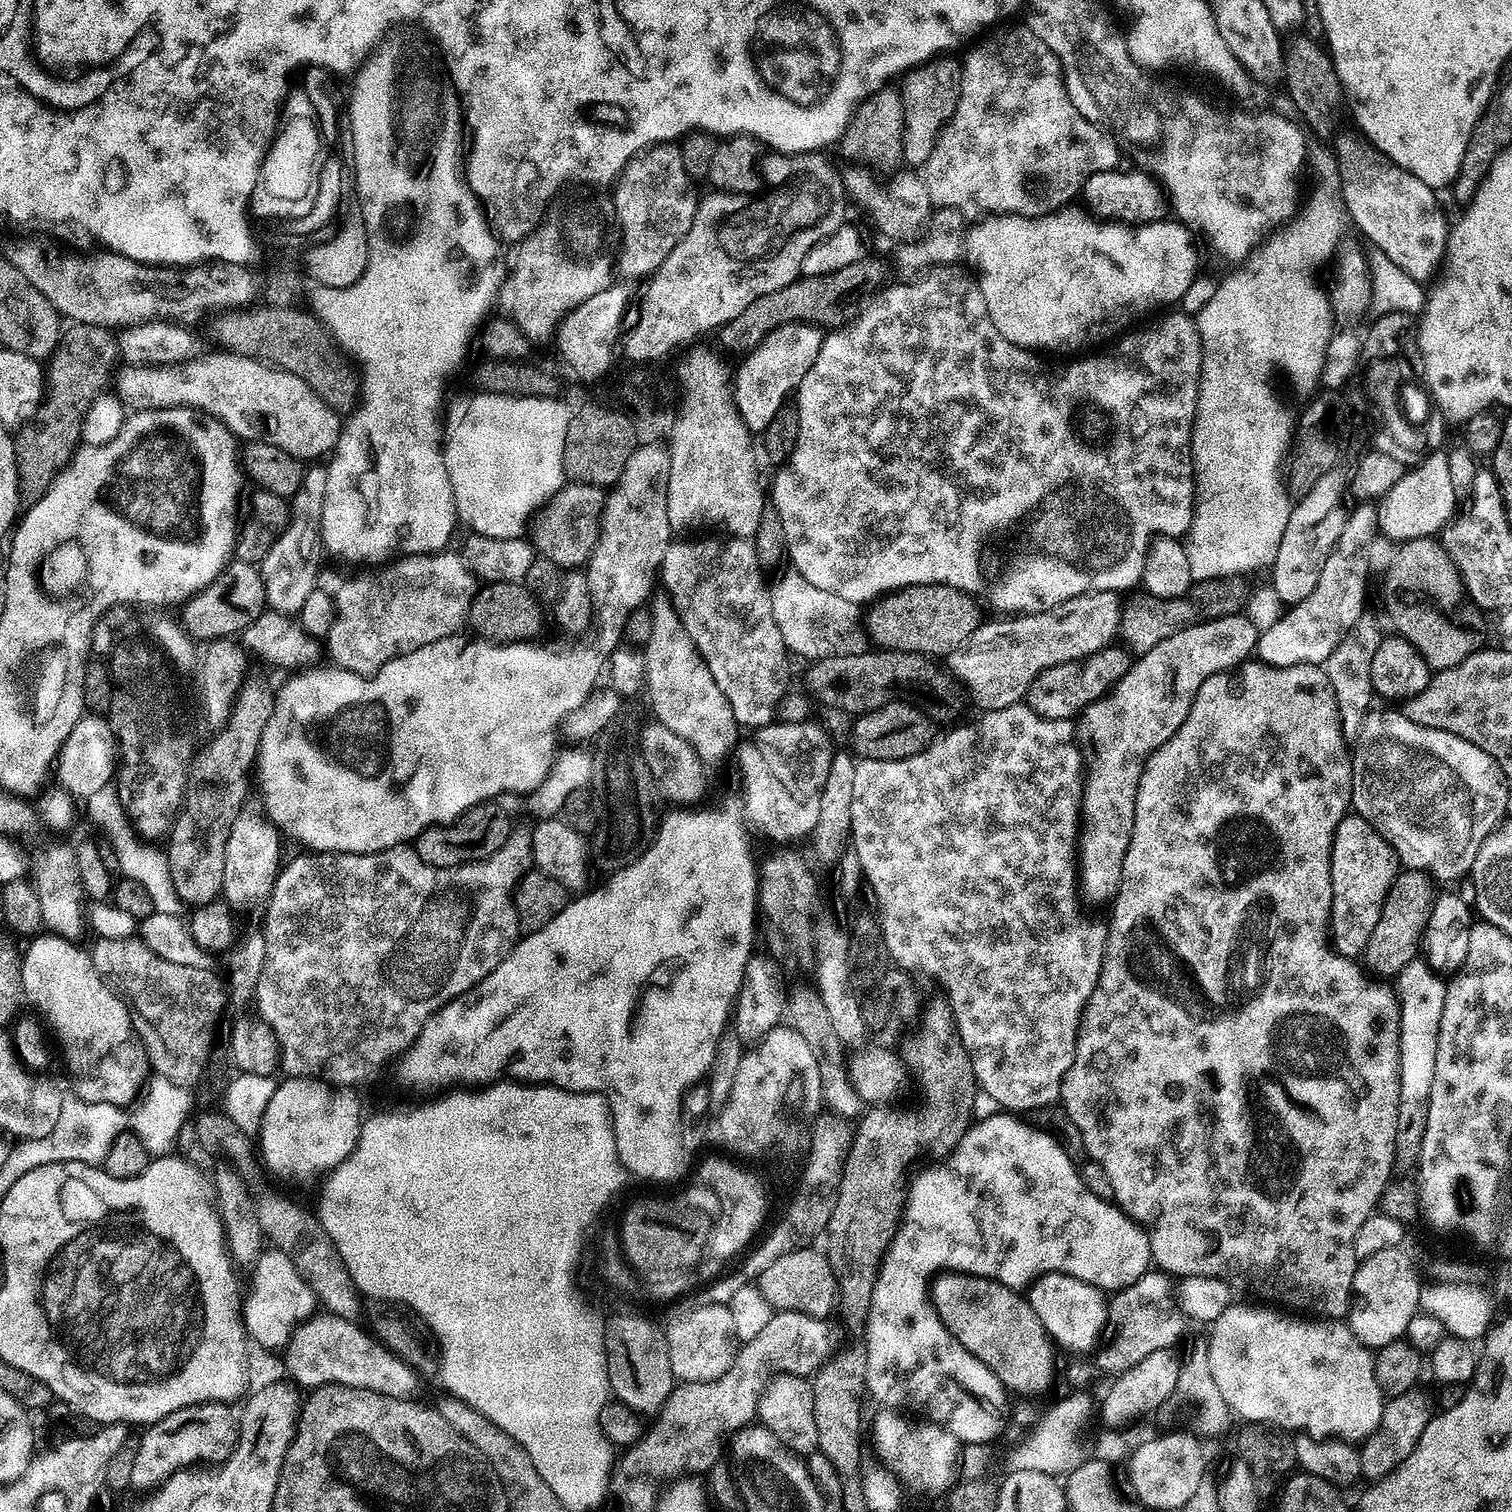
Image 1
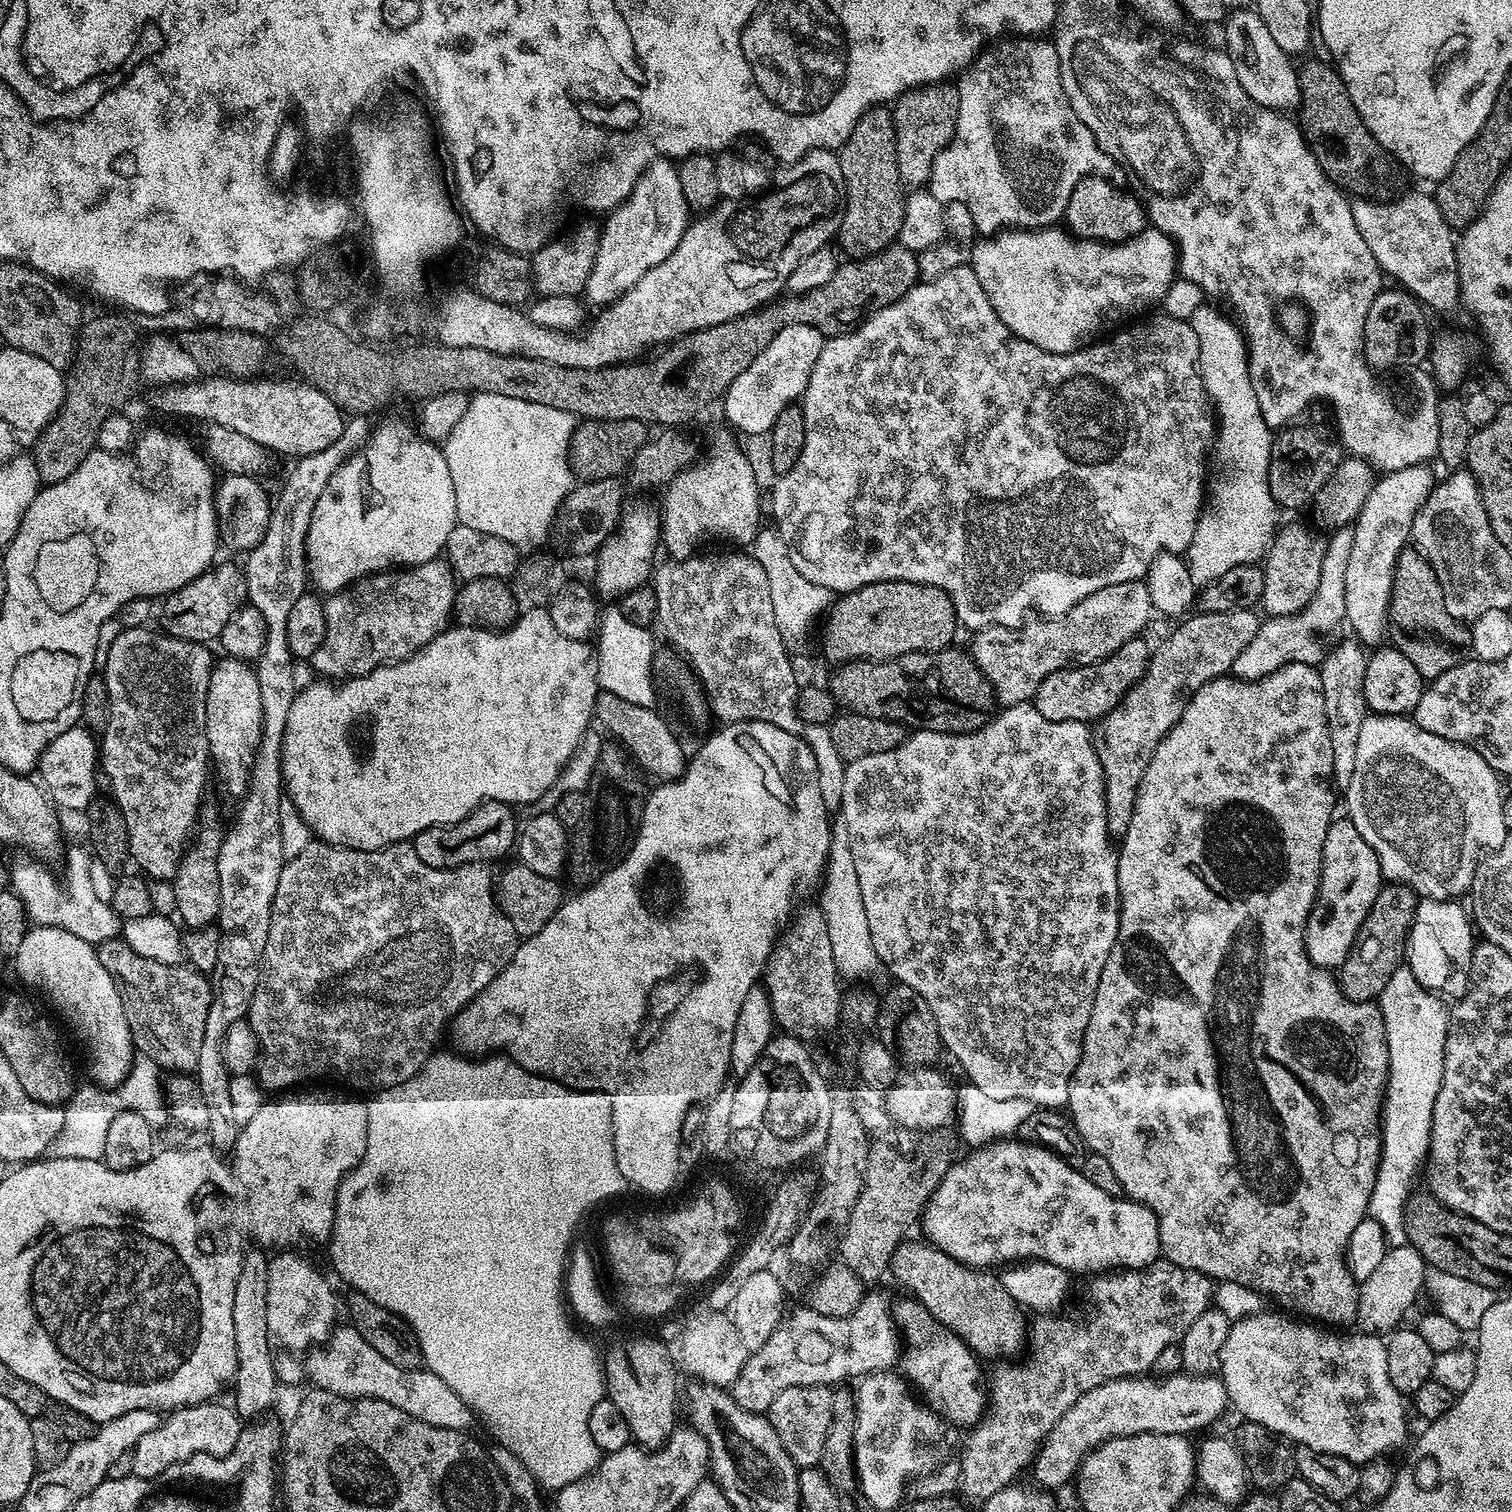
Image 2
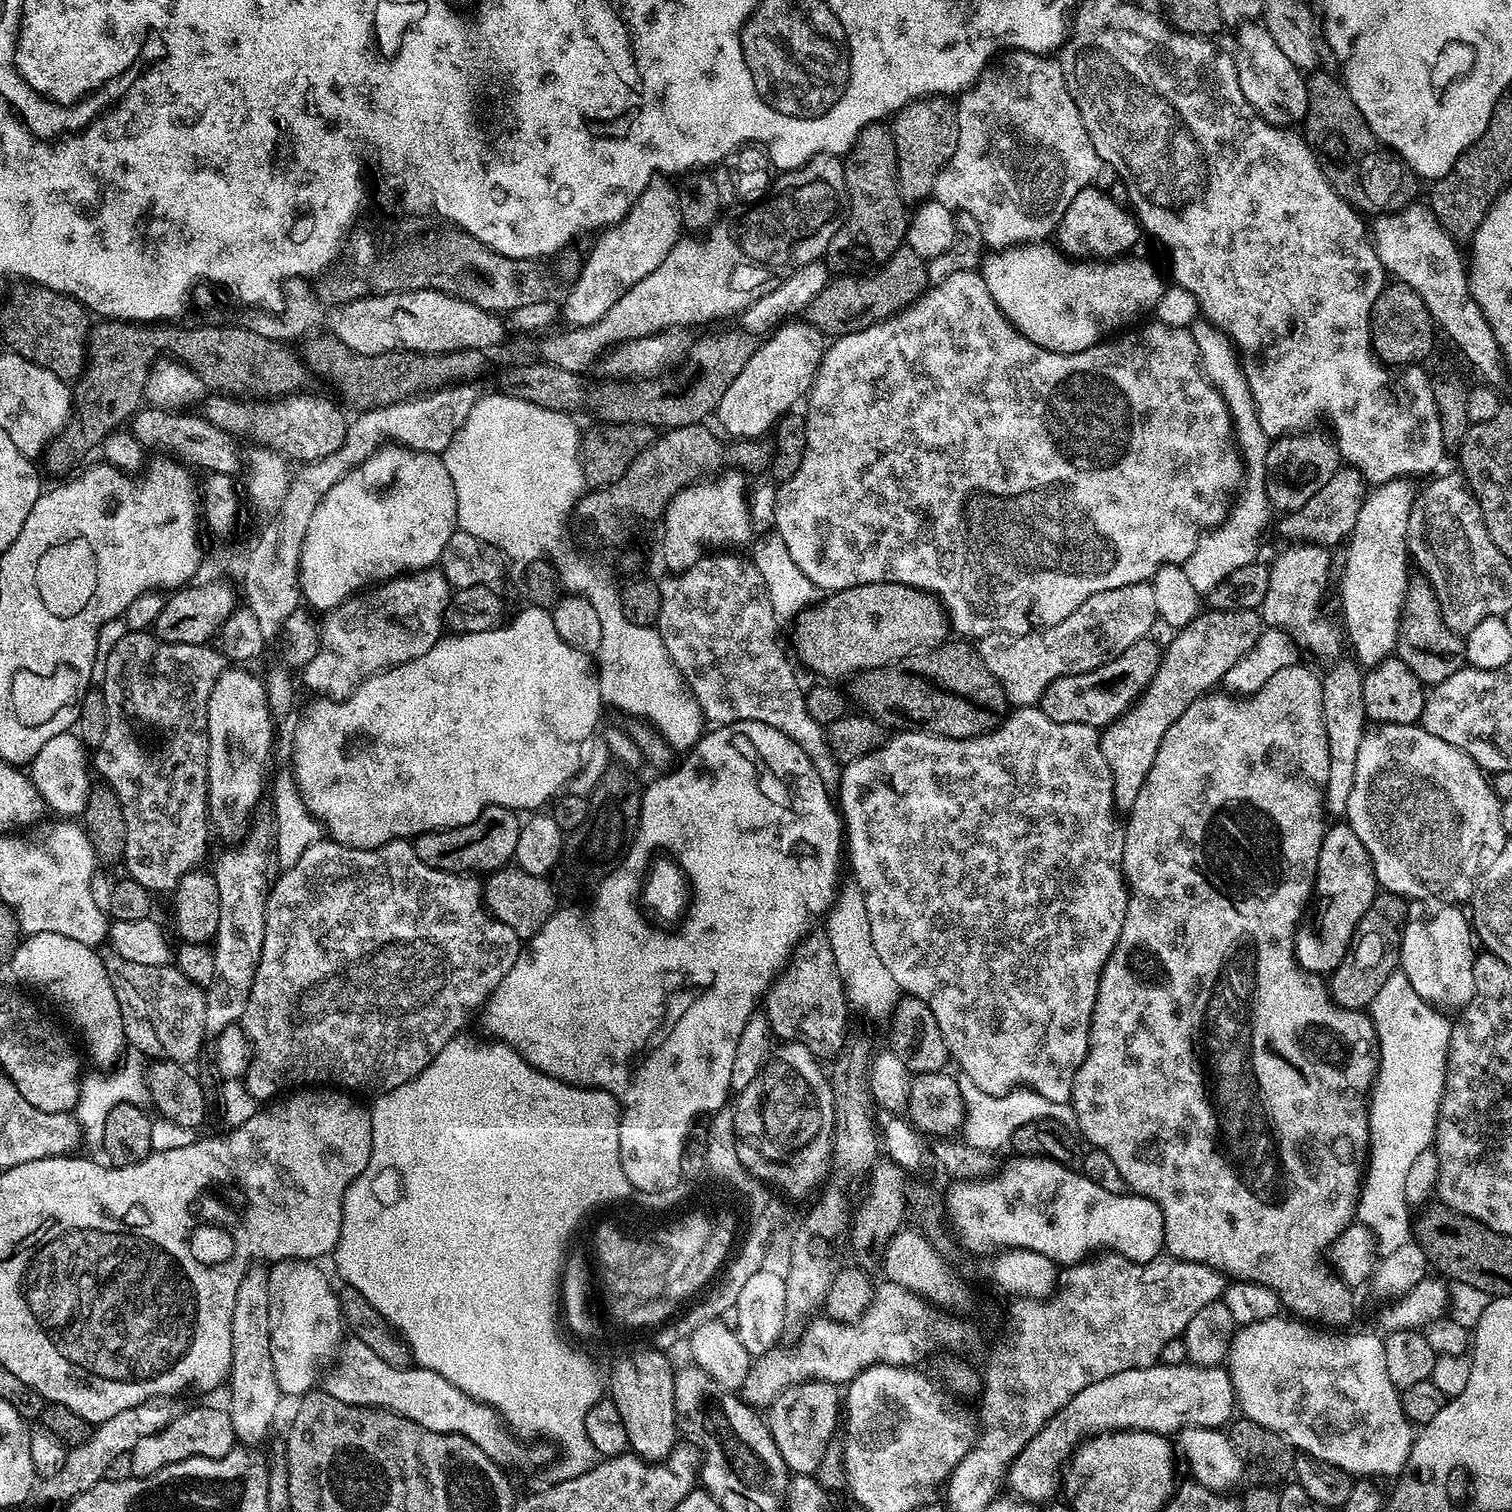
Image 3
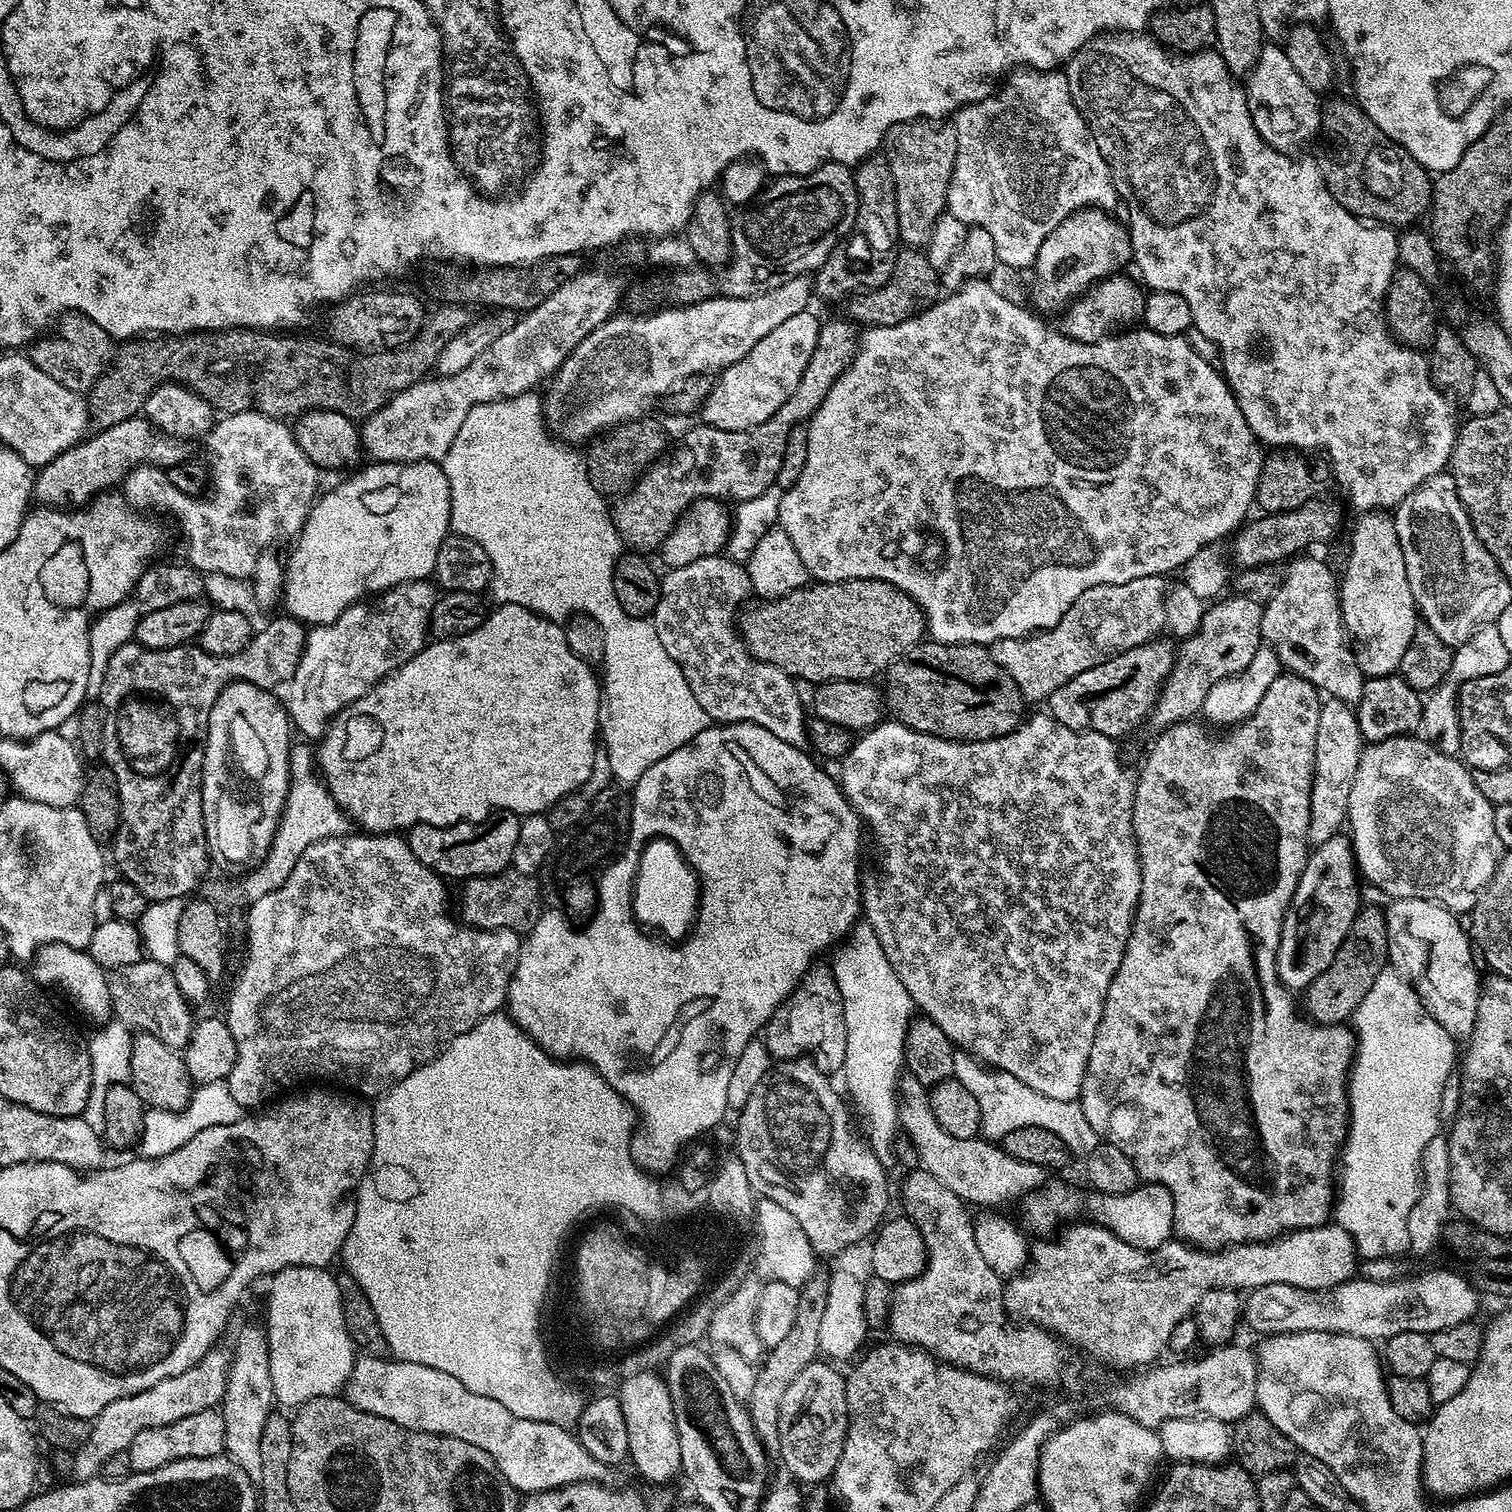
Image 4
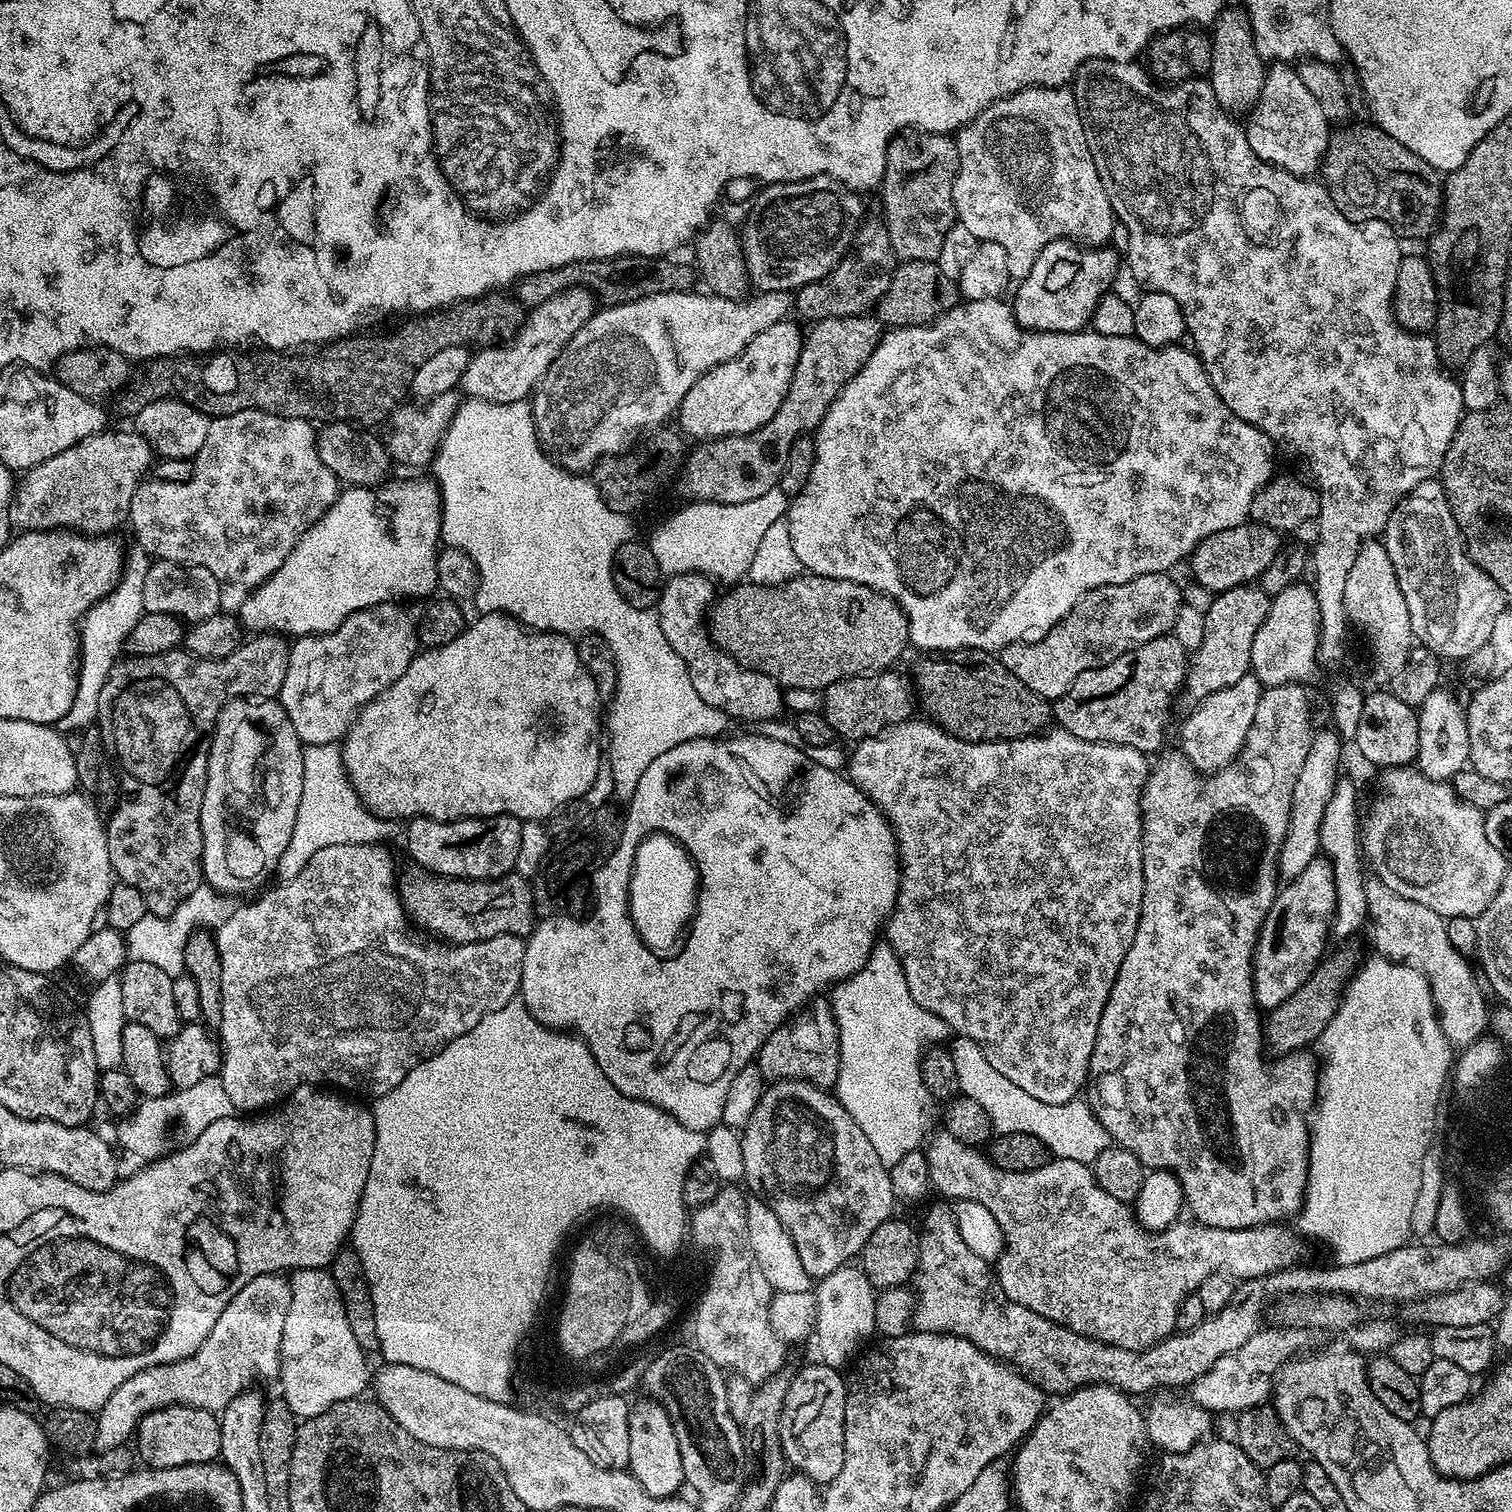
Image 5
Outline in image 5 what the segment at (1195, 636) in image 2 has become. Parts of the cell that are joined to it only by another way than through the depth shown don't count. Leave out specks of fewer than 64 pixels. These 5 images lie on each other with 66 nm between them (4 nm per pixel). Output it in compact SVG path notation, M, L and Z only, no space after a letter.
M1246 584L1213 595L1212 604L1204 613L1206 638L1191 653L1184 687L1178 697L1179 707L1191 710L1210 694L1234 686L1238 678L1249 675L1254 634L1266 618L1269 603L1270 597L1263 588Z

